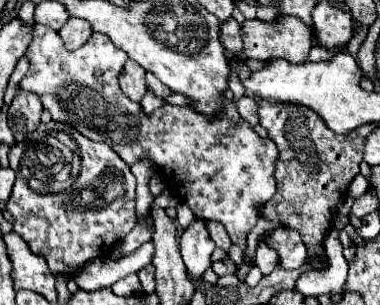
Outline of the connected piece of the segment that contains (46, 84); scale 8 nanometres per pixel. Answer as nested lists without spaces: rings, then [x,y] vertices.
[[[33,25],[33,39],[27,47],[25,57],[29,57],[29,71],[23,77],[25,85],[35,85],[35,93],[41,97],[44,109],[47,109],[55,121],[67,121],[79,133],[93,141],[103,141],[127,163],[149,157],[159,165],[165,179],[175,183],[181,199],[191,207],[199,219],[213,219],[227,227],[227,233],[233,243],[245,251],[245,239],[259,219],[259,209],[275,193],[275,165],[277,165],[277,147],[269,137],[259,137],[249,123],[239,117],[233,101],[223,101],[223,115],[203,115],[191,107],[177,107],[171,103],[161,105],[149,117],[141,111],[139,103],[127,99],[117,83],[117,77],[127,63],[127,53],[117,49],[107,35],[93,33],[81,49],[67,51],[61,37],[47,25]]]

